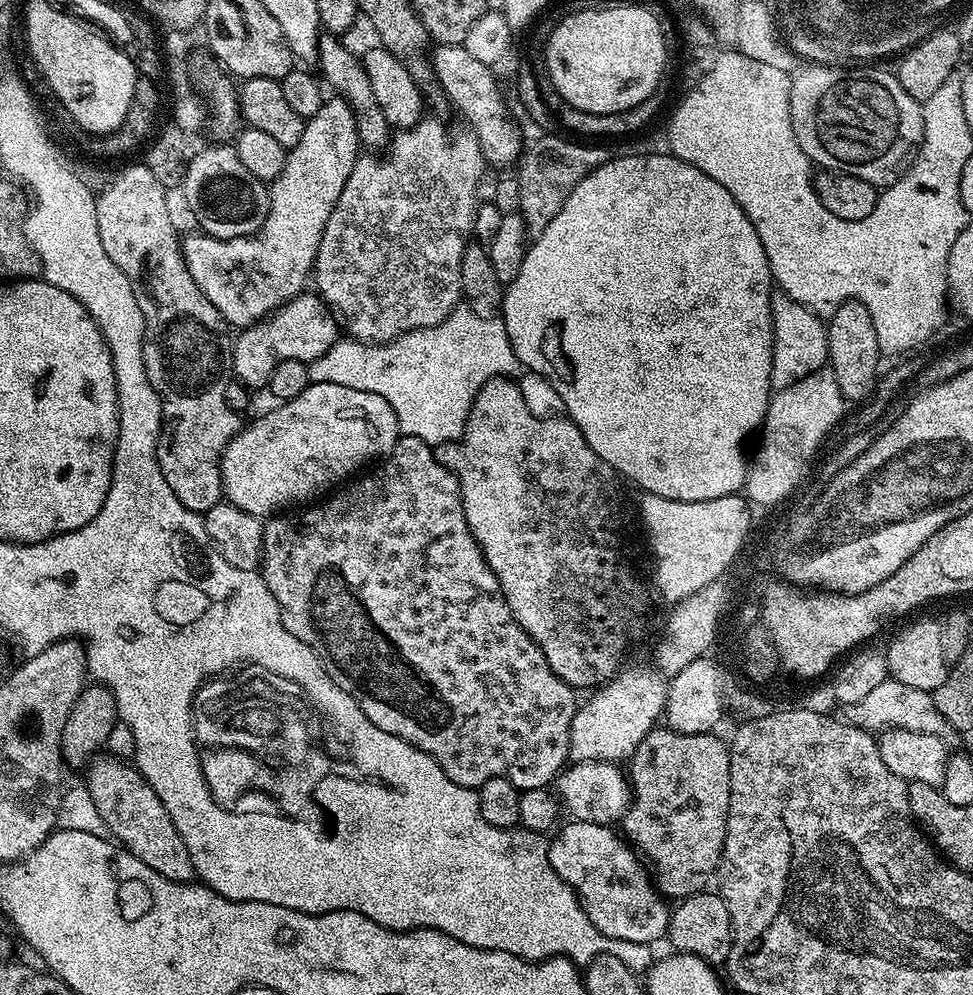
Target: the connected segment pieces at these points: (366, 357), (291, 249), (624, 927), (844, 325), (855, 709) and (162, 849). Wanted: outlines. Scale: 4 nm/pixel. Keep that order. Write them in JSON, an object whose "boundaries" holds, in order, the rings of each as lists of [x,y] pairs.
{"boundaries":[[[[457,306],[438,326],[419,328],[402,334],[397,340],[384,344],[366,344],[363,340],[341,338],[322,358],[314,358],[308,364],[308,379],[313,384],[350,386],[350,390],[366,390],[378,394],[390,402],[390,410],[400,423],[405,436],[422,438],[433,446],[457,443],[464,435],[464,427],[478,390],[495,376],[515,377],[518,361],[510,346],[503,319],[484,318],[467,306]]],[[[339,98],[325,99],[318,114],[306,121],[302,142],[298,142],[298,146],[291,148],[285,155],[278,178],[271,181],[268,188],[267,220],[256,235],[239,236],[230,240],[219,240],[207,234],[183,237],[184,261],[190,270],[190,278],[198,282],[198,290],[202,290],[202,294],[214,302],[214,310],[218,310],[218,314],[222,314],[222,318],[233,329],[239,330],[256,324],[281,308],[287,300],[292,300],[305,291],[307,284],[304,283],[307,280],[309,283],[313,275],[326,222],[330,222],[330,210],[334,210],[338,194],[342,194],[342,186],[346,186],[346,178],[350,178],[350,170],[354,170],[354,162],[361,154],[358,126],[350,106]]],[[[572,820],[562,828],[548,840],[550,866],[576,891],[590,922],[610,938],[655,945],[655,940],[668,931],[670,908],[664,905],[665,897],[660,895],[636,849],[617,829],[615,832],[615,827],[606,824]]],[[[847,300],[846,303],[838,306],[838,310],[827,321],[826,327],[828,330],[828,364],[830,371],[838,378],[845,401],[867,401],[877,385],[878,373],[881,371],[880,359],[882,359],[878,334],[874,330],[870,310],[866,310],[862,302]]],[[[891,678],[883,680],[868,697],[847,705],[843,709],[842,716],[848,723],[873,734],[887,732],[889,728],[905,728],[918,734],[934,734],[945,742],[951,741],[951,736],[954,736],[950,722],[946,722],[938,706],[934,706],[931,692],[918,690],[915,686],[906,686]]],[[[100,754],[87,765],[87,772],[87,790],[107,831],[126,851],[134,854],[134,858],[146,862],[150,870],[162,874],[162,878],[170,878],[179,884],[189,883],[197,875],[190,862],[190,854],[186,854],[186,846],[174,822],[170,822],[170,814],[166,814],[166,806],[160,801],[158,794],[154,794],[150,782],[146,782],[140,769],[123,759]]]]}

